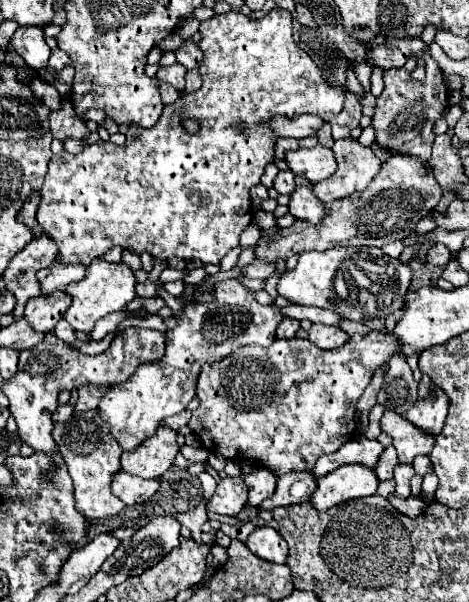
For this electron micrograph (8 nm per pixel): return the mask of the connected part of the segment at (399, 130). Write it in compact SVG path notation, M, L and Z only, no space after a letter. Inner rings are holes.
M428 53L422 55L426 63L426 77L422 81L412 79L412 69L416 67L414 59L404 67L384 71L384 93L378 97L376 111L372 115L372 127L376 131L376 141L382 147L428 161L434 143L434 121L440 119L448 107L448 85L436 61Z

